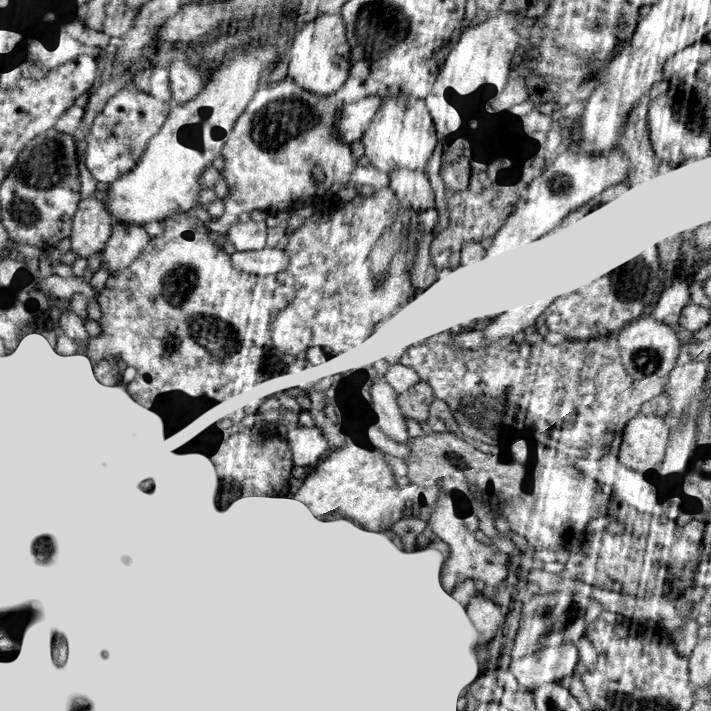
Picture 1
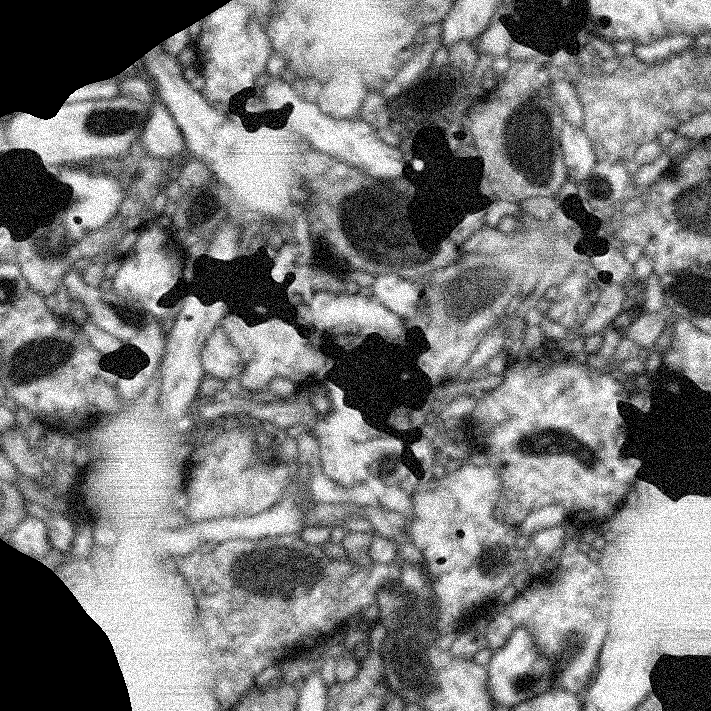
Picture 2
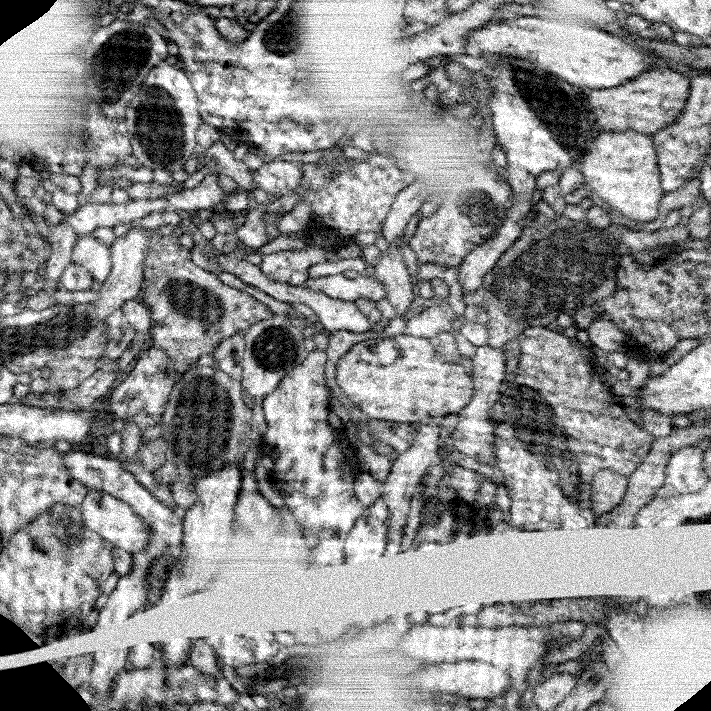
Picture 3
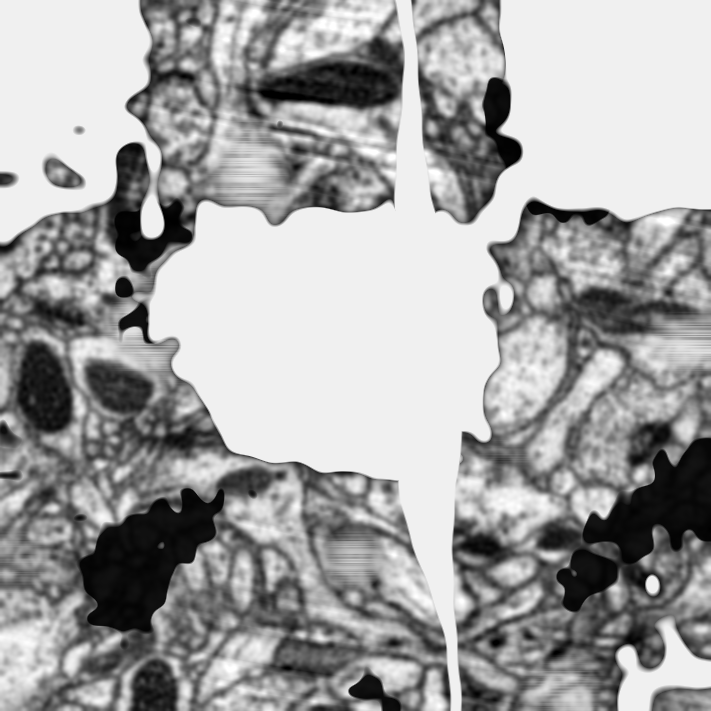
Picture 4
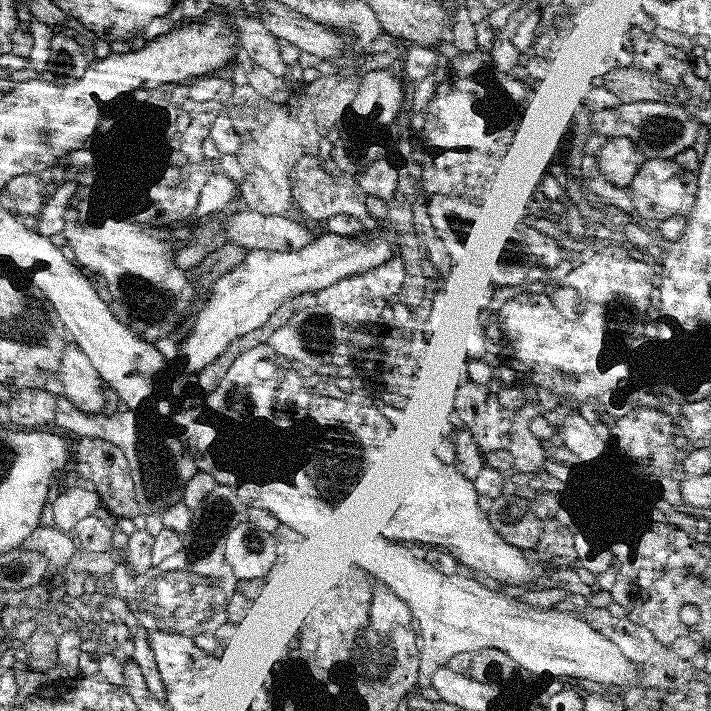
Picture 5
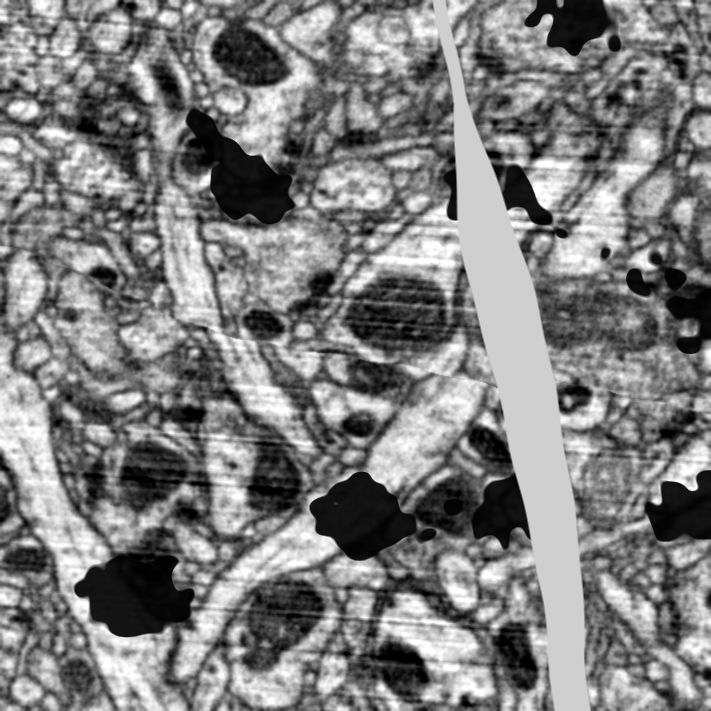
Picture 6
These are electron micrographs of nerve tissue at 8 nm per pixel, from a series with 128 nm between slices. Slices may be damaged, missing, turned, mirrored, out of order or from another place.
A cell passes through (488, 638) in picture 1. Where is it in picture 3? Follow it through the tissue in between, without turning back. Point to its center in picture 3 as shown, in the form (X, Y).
(365, 545)

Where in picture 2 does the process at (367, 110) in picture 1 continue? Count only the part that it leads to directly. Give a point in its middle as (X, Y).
(516, 672)

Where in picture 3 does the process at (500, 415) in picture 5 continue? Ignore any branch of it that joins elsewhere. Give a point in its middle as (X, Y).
(339, 288)

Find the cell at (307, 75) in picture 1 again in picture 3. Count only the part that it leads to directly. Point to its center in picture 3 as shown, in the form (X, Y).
(650, 105)

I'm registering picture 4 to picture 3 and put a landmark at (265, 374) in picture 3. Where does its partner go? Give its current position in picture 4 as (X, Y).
(356, 481)

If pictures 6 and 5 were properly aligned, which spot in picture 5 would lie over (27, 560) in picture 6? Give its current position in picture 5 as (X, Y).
(59, 58)

